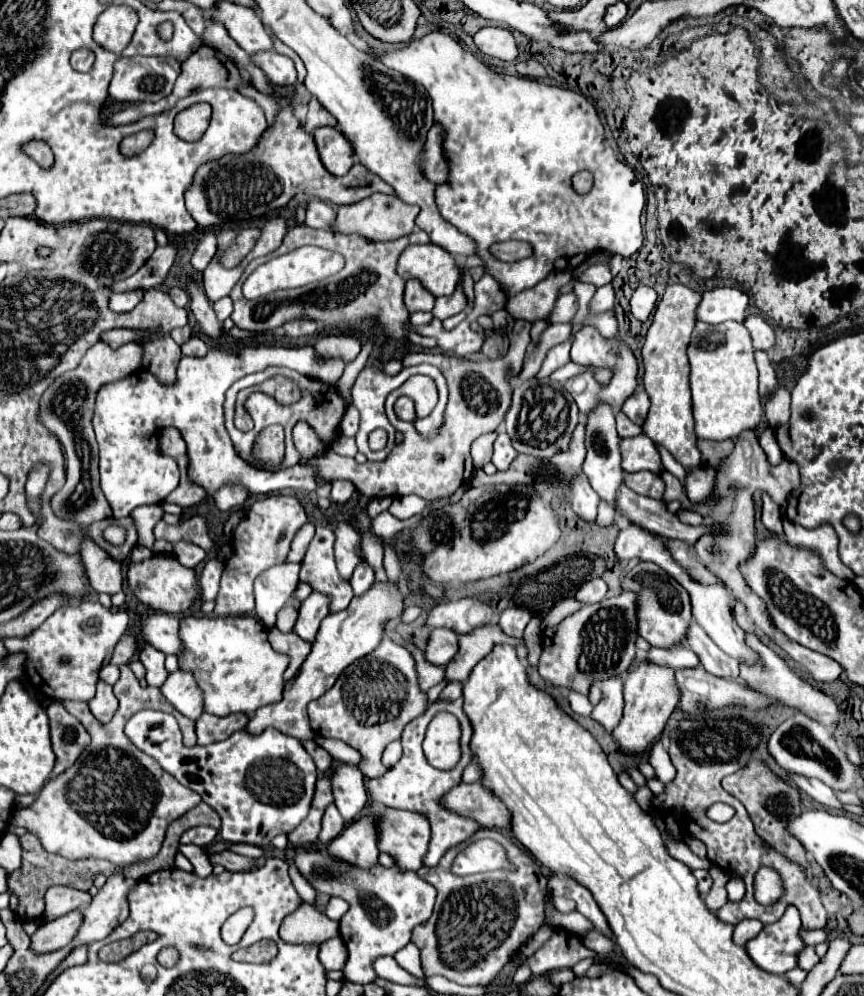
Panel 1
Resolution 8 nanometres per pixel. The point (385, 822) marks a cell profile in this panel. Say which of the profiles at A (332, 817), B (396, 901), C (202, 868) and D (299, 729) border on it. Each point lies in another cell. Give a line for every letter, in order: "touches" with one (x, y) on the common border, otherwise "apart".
A: apart
B: touches (404, 869)
C: apart
D: apart

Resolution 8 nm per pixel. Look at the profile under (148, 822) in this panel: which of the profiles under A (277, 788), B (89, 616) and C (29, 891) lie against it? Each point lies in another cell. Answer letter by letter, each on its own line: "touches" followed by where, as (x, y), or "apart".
A: touches (153, 757)
B: touches (115, 646)
C: touches (71, 859)

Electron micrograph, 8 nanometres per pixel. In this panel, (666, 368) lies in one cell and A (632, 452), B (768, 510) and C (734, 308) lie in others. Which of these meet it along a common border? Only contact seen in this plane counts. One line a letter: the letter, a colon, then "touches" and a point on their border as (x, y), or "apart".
A: touches (651, 439)
B: apart
C: touches (697, 306)

